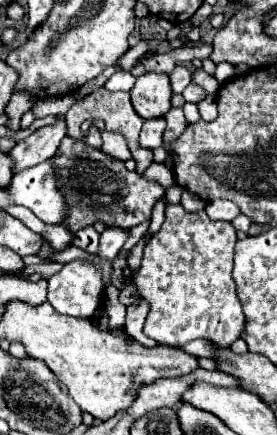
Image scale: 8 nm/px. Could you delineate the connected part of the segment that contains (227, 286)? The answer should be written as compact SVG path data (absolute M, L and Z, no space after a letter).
M166 204L166 220L144 248L142 264L132 280L150 304L144 334L158 344L184 346L196 338L230 346L244 332L242 302L232 278L236 230L230 222L214 222L204 210L186 212L180 204Z

